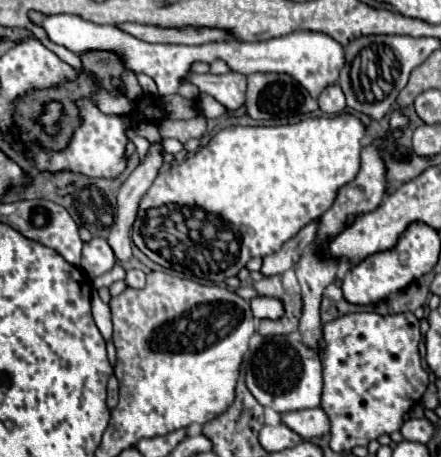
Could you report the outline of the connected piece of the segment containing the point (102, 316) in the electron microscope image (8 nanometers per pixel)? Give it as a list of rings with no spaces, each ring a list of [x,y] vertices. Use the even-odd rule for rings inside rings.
[[[97,293],[91,295],[91,311],[95,315],[95,323],[99,325],[101,335],[105,339],[111,339],[111,335],[113,335],[113,329],[111,329],[111,311],[109,311],[109,305],[103,303]]]

